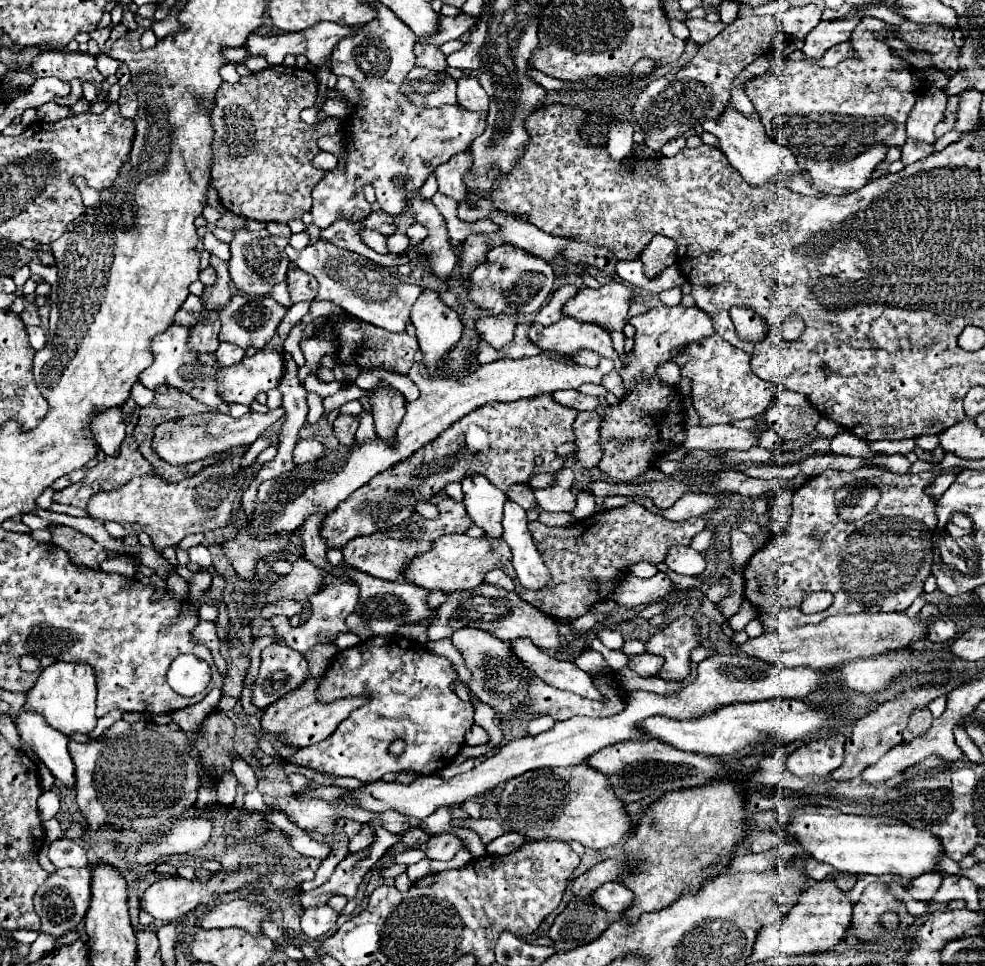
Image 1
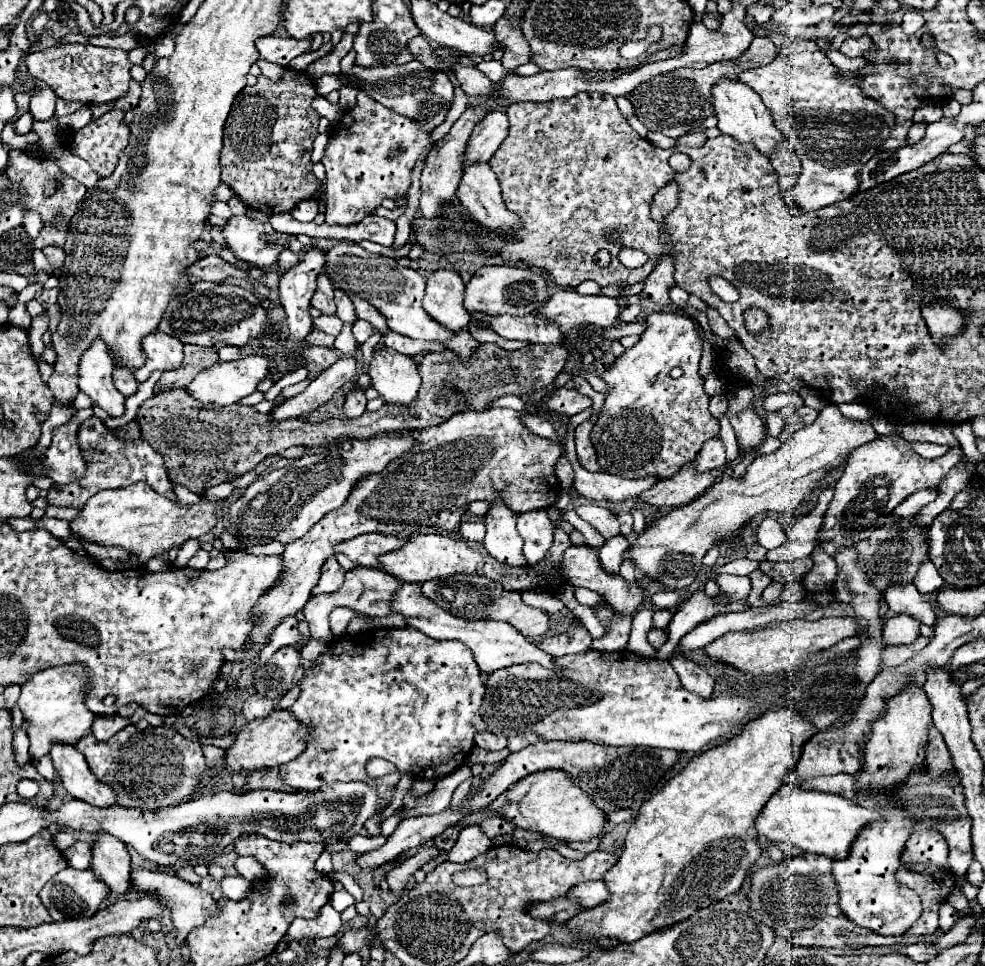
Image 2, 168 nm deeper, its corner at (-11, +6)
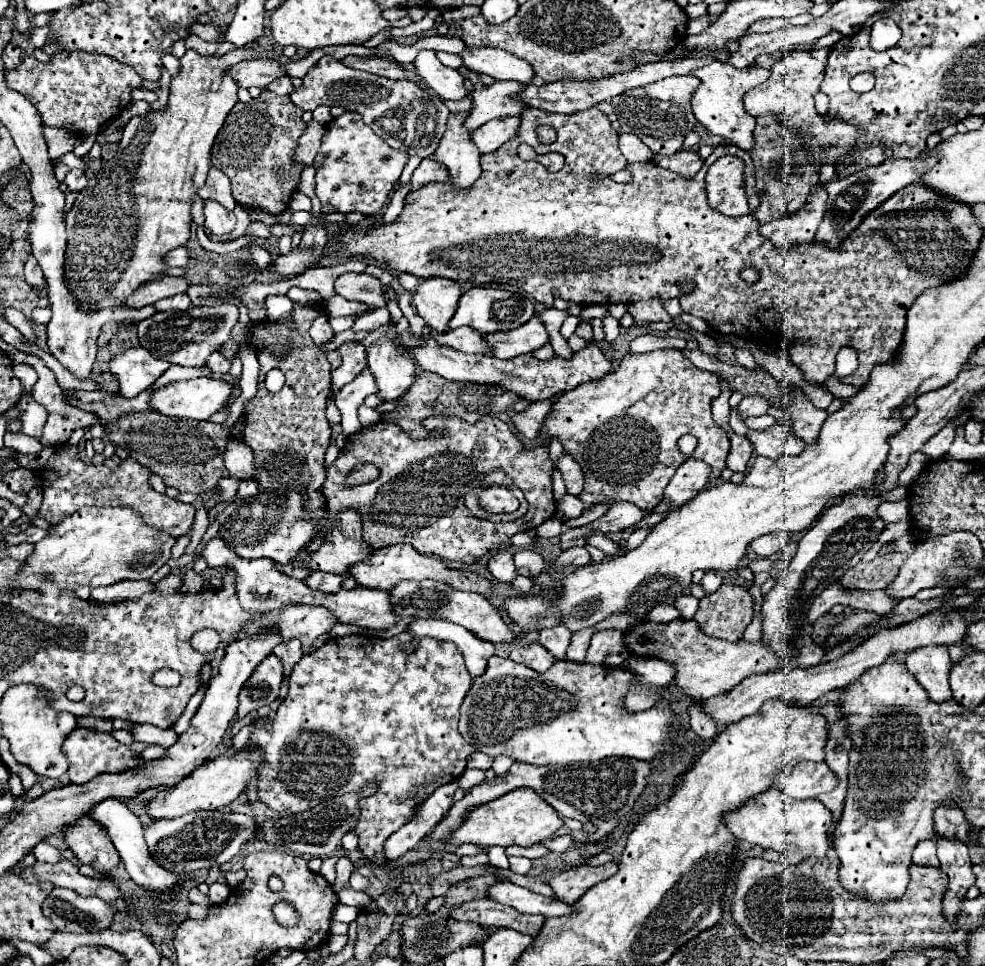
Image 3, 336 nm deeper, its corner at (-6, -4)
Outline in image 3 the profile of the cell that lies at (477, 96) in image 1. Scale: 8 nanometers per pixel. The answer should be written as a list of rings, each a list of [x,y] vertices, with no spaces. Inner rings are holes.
[[[420,50],[414,60],[414,70],[430,90],[442,100],[460,100],[466,96],[464,78],[458,70],[446,68],[432,50]]]

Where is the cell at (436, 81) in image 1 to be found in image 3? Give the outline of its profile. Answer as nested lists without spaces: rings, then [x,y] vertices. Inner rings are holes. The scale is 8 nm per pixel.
[[[322,56],[308,70],[302,78],[302,88],[296,90],[290,100],[304,112],[312,112],[318,106],[342,106],[358,112],[380,138],[386,138],[390,148],[420,158],[428,158],[436,150],[450,114],[440,98],[434,98],[434,94],[410,80],[388,80],[370,72],[352,70],[332,56]]]

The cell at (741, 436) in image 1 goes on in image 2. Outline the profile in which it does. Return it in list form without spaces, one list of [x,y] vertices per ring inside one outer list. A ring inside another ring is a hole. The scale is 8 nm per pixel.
[[[715,436],[715,438],[709,438],[701,452],[699,452],[699,460],[697,460],[697,468],[701,472],[705,470],[711,470],[711,468],[719,468],[725,464],[725,446],[723,446],[723,440],[721,436]]]

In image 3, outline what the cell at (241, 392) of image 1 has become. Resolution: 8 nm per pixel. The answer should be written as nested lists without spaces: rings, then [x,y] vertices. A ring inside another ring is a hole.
[[[194,378],[184,382],[170,382],[162,388],[154,388],[148,400],[148,406],[164,416],[174,418],[192,418],[192,420],[206,420],[214,412],[218,412],[230,398],[232,384],[224,380],[210,380],[210,378]]]

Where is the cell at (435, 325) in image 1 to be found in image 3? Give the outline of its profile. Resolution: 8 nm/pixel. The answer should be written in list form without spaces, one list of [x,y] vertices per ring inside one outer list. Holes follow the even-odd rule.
[[[426,278],[414,292],[412,304],[432,330],[446,332],[448,322],[456,312],[462,288],[448,278]]]

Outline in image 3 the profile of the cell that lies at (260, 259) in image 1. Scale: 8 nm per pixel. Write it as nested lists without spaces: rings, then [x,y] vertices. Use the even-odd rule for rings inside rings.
[[[204,200],[204,216],[206,216],[204,226],[208,226],[216,236],[222,236],[222,234],[230,232],[236,226],[234,212],[226,210],[216,200]]]

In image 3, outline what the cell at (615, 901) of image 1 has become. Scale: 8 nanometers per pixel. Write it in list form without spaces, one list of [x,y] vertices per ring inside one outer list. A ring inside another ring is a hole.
[[[496,882],[496,884],[488,886],[486,898],[500,902],[500,904],[506,904],[506,906],[512,906],[518,912],[542,914],[546,918],[564,916],[564,914],[572,912],[572,906],[566,902],[544,898],[544,896],[540,896],[528,888],[522,888],[522,886],[510,884],[510,882]]]

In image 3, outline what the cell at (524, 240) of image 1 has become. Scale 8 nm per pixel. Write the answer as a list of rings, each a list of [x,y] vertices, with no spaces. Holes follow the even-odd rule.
[[[450,112],[446,132],[430,156],[444,164],[452,176],[454,188],[470,188],[480,178],[480,152],[472,142],[472,134],[464,128],[468,112]]]

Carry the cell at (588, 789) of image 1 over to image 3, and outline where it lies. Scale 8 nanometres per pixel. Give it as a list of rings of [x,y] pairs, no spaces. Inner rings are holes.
[[[512,790],[492,802],[486,802],[484,806],[474,806],[470,812],[466,812],[464,822],[460,828],[456,828],[448,838],[446,844],[476,844],[482,848],[492,846],[532,846],[542,840],[548,840],[552,832],[556,832],[564,822],[560,820],[558,812],[550,808],[550,804],[542,802],[534,790]]]

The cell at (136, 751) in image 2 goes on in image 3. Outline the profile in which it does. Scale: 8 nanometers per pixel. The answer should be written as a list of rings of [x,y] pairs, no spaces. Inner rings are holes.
[[[74,728],[68,738],[62,744],[62,752],[68,756],[70,760],[70,768],[68,768],[68,776],[70,782],[76,784],[76,780],[82,784],[86,780],[92,780],[94,776],[102,774],[102,772],[124,772],[136,766],[142,766],[144,762],[138,760],[136,754],[130,752],[128,746],[116,742],[110,734],[98,732],[98,730],[88,730],[88,728]]]

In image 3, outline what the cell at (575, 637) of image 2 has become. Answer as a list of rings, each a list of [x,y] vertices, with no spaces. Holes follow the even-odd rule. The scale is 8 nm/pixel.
[[[532,642],[526,646],[516,646],[508,658],[514,662],[520,662],[524,666],[530,666],[536,672],[546,672],[556,662],[552,658],[552,654],[548,650],[544,650],[538,642]]]

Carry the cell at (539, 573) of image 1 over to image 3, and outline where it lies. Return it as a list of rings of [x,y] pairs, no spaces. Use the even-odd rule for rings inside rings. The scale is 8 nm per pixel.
[[[554,626],[554,628],[544,628],[538,636],[538,642],[550,650],[550,654],[556,660],[564,660],[566,658],[566,648],[570,644],[570,632],[564,630],[564,626]]]

